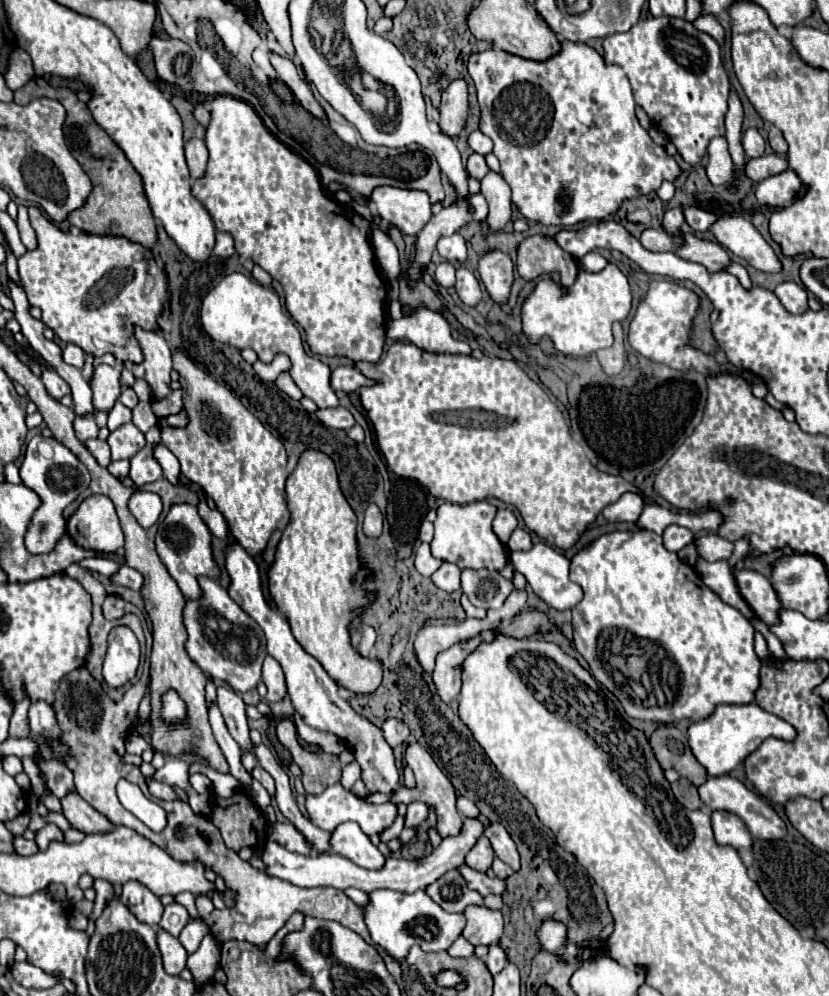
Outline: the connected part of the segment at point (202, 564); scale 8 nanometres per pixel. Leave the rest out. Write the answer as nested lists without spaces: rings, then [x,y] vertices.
[[[174,504],[156,534],[156,552],[170,576],[176,580],[186,600],[202,598],[202,588],[198,586],[198,576],[208,576],[218,580],[220,568],[212,556],[212,532],[200,518],[198,508],[192,504]]]

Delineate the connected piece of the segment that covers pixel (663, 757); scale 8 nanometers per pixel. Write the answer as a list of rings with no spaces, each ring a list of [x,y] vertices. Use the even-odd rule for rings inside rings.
[[[674,724],[656,730],[650,738],[650,744],[664,770],[674,768],[680,776],[688,778],[694,786],[700,786],[708,780],[706,768],[694,758],[692,750],[688,748],[686,734],[680,732]]]

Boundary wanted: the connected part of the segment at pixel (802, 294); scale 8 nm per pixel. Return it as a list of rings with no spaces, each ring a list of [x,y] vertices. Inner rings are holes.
[[[782,282],[776,286],[774,294],[790,314],[802,314],[808,310],[808,294],[794,282]]]

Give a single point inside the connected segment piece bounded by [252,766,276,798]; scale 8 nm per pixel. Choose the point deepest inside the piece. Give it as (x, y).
(260, 774)

